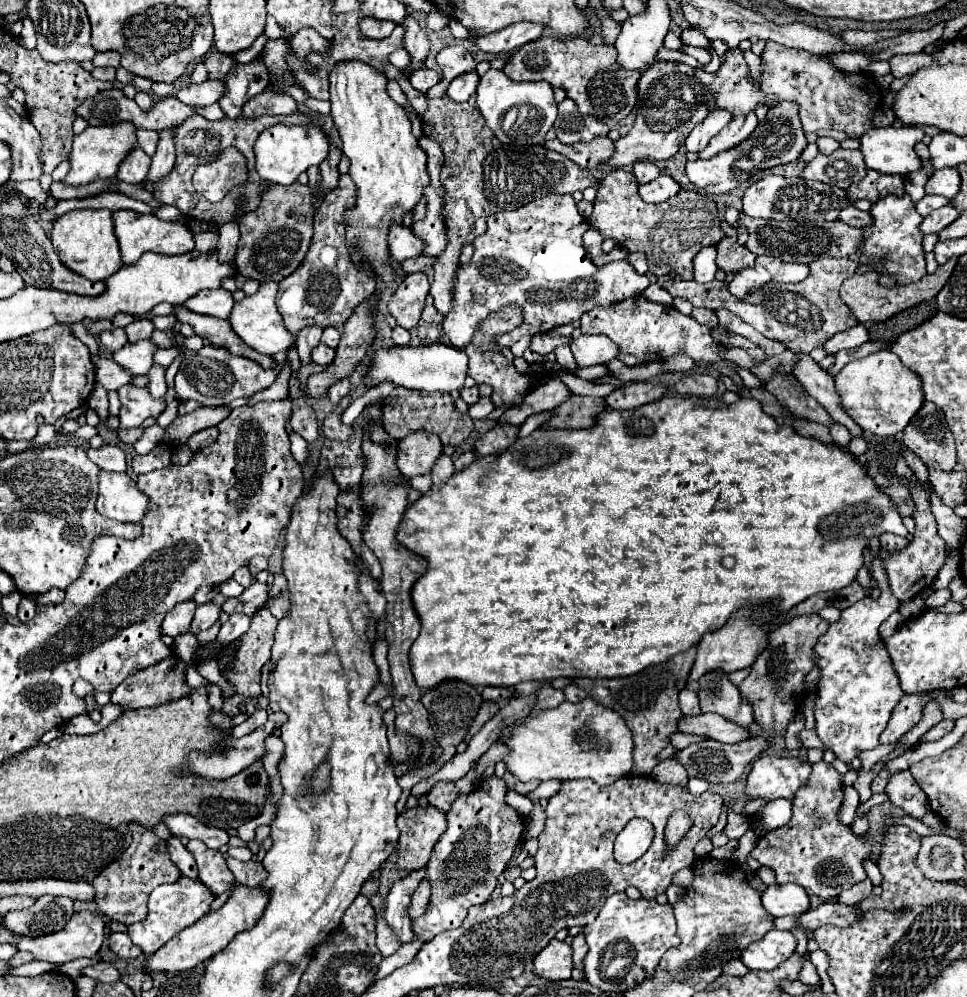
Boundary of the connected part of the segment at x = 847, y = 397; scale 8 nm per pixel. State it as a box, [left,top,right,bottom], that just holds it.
[833,349,923,435]

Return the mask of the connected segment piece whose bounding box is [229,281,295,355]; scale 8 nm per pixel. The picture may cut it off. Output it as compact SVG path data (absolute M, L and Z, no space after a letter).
M275 281L261 283L261 287L255 295L245 297L243 301L235 303L235 307L231 311L231 317L229 317L231 327L243 339L243 343L247 343L249 347L253 347L255 351L265 353L265 355L275 355L279 351L287 351L295 343L295 337L287 331L287 327L283 323L283 317L277 313L277 307L275 307L277 291L279 291L279 283L275 283Z

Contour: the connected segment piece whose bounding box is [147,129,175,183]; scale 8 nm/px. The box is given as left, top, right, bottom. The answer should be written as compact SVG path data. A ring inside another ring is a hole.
M163 129L159 133L159 137L161 139L159 139L159 145L157 145L157 151L153 155L149 175L147 175L147 179L151 183L155 183L163 175L167 175L175 163L175 145L173 145L173 137L171 137L171 129Z

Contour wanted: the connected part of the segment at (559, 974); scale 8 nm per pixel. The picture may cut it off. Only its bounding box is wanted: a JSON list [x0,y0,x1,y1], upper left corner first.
[535,939,573,981]

